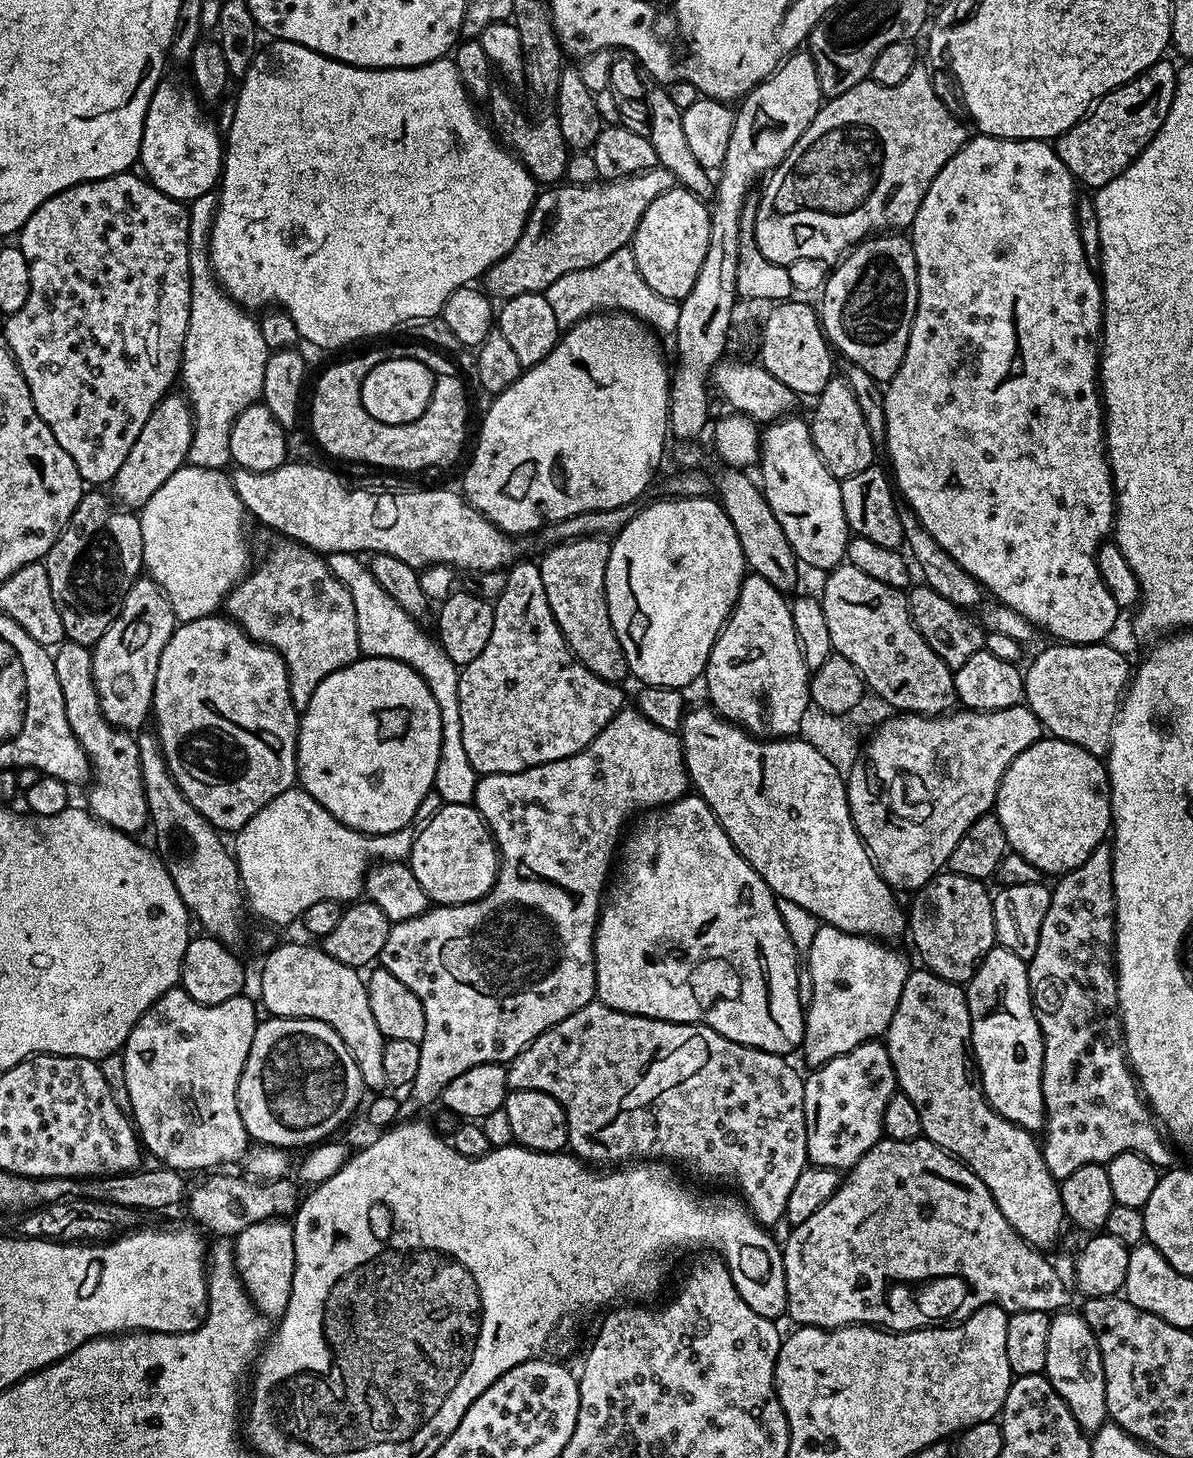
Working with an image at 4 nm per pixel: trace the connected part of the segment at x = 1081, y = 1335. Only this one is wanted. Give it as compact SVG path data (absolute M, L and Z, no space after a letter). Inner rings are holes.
M1062 1310L1051 1317L1047 1338L1046 1366L1044 1374L1056 1393L1066 1401L1081 1429L1094 1434L1107 1423L1105 1372L1102 1370L1101 1352L1096 1335L1085 1322L1083 1315Z

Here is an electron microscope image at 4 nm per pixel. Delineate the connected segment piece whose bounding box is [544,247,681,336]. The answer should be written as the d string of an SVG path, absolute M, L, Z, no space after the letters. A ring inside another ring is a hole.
M631 247L614 251L609 258L604 258L602 262L595 263L592 267L562 274L557 282L550 285L544 295L550 305L550 310L554 313L555 321L562 328L572 327L585 316L607 310L634 315L653 331L672 336L677 330L681 313L679 301L664 299L647 285L646 280L638 271L638 264Z

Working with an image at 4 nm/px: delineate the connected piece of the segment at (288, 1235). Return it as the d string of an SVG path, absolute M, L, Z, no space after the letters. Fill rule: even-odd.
M281 1219L264 1220L234 1238L236 1271L254 1305L269 1318L284 1315L293 1286L294 1240L292 1224Z

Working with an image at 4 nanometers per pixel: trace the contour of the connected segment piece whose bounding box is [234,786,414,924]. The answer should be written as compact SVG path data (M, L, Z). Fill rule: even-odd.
M293 786L266 802L266 806L235 833L234 840L240 843L243 863L252 864L257 914L272 924L288 924L295 916L296 919L303 917L314 902L355 901L364 892L364 877L373 861L407 861L413 835L411 827L385 836L355 832L338 822L309 792Z

